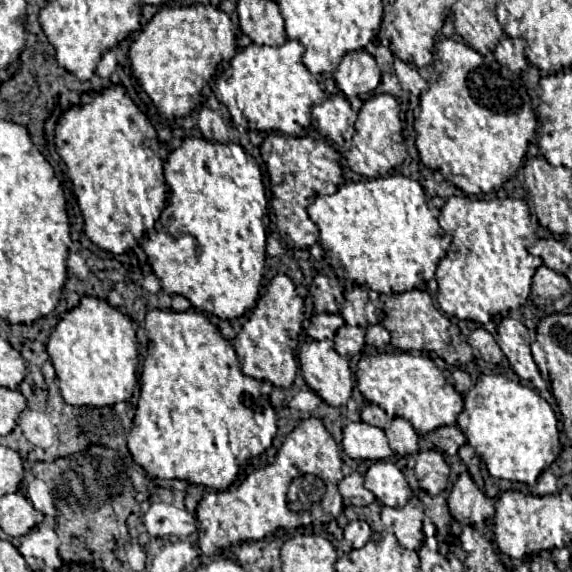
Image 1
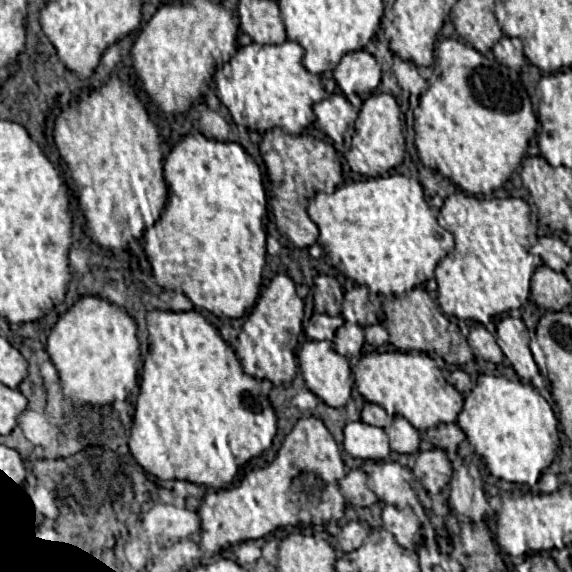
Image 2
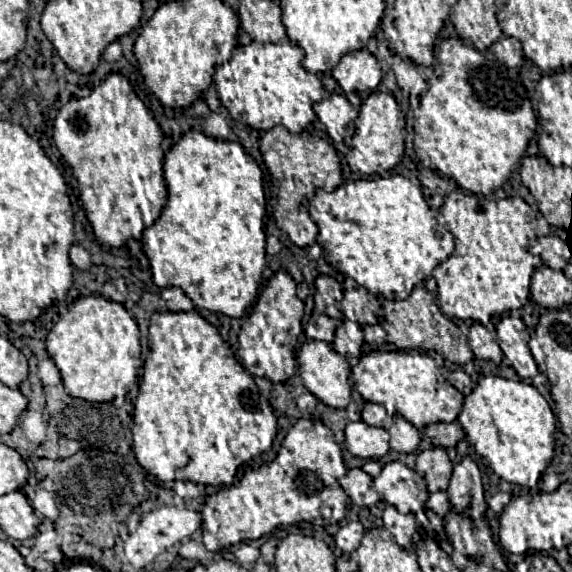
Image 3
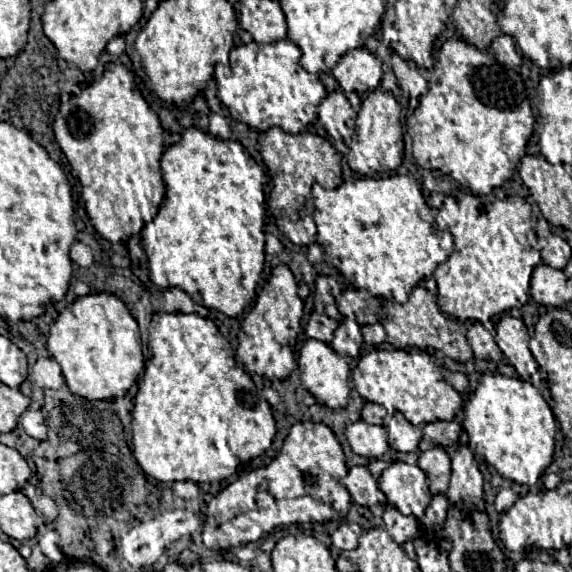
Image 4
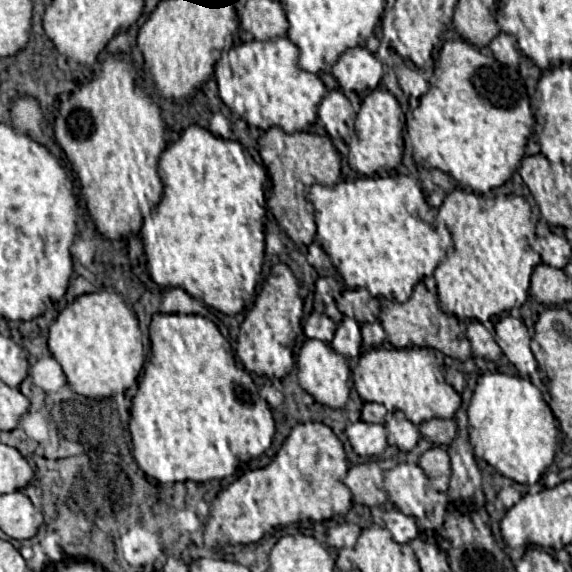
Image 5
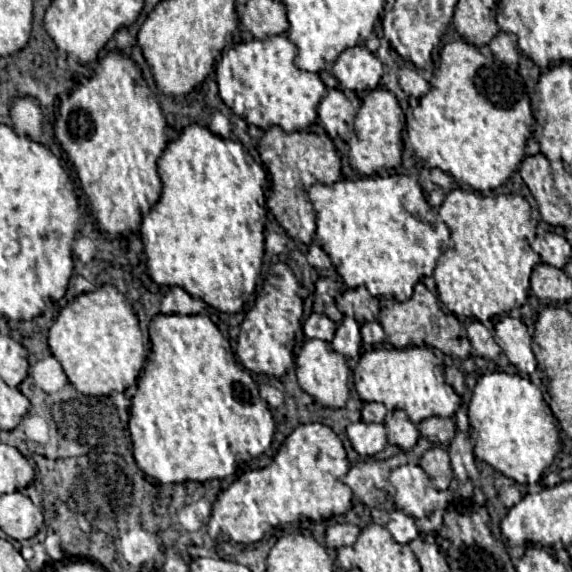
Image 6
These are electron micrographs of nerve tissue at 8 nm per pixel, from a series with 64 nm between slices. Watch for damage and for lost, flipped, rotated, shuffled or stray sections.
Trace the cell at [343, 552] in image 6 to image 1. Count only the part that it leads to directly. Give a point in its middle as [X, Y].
[396, 571]

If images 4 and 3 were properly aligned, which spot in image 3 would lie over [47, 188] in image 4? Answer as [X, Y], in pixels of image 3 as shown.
[47, 188]

